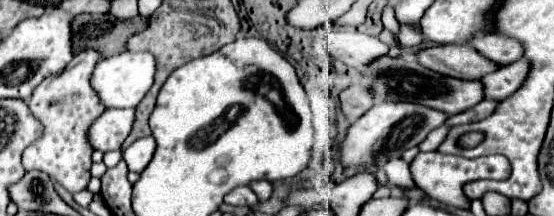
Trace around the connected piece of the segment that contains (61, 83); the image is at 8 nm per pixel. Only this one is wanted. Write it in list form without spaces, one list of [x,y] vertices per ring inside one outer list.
[[[84,50],[74,56],[68,68],[60,74],[46,78],[28,100],[28,108],[32,114],[44,124],[44,134],[28,146],[22,154],[24,170],[42,170],[52,180],[60,182],[68,192],[80,192],[88,186],[90,166],[92,166],[92,146],[88,142],[88,130],[96,118],[100,118],[106,110],[98,92],[92,88],[90,78],[96,68],[96,62],[102,56],[96,50]]]

